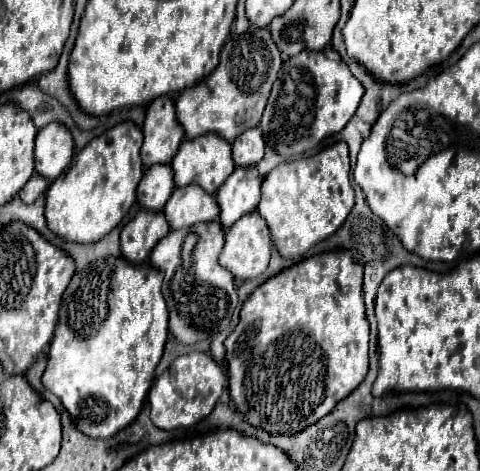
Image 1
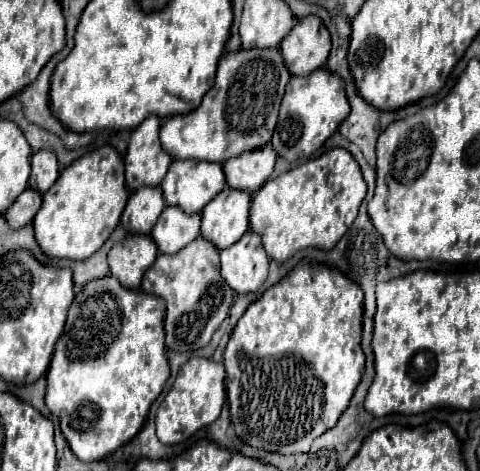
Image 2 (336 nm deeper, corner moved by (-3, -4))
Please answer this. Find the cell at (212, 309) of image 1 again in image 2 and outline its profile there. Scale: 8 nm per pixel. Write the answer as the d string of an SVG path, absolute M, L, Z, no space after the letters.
M197 237L175 255L157 255L157 261L143 277L141 289L167 301L167 347L179 353L205 347L233 305L233 289L219 273L219 249L203 237Z

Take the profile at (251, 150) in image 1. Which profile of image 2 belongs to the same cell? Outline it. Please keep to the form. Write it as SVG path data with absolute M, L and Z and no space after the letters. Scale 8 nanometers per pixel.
M273 145L243 151L241 155L223 163L227 185L233 189L245 189L249 193L255 193L273 173L275 159L277 153Z

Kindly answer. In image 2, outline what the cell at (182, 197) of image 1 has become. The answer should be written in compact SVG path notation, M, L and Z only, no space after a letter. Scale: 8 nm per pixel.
M167 205L165 213L157 219L153 227L153 241L157 243L161 253L177 253L185 245L189 245L201 231L201 215L199 213L185 213L177 205Z

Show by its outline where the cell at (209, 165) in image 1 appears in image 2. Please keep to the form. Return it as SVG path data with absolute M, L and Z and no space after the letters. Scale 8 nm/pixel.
M177 161L169 167L161 189L167 205L179 205L185 213L201 213L203 207L225 187L221 163Z

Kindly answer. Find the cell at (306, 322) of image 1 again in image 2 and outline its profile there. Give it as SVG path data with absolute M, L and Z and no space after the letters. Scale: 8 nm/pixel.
M301 261L277 285L253 301L237 321L225 349L227 399L235 433L251 447L283 455L307 453L309 445L335 427L365 373L361 349L363 293L339 269Z

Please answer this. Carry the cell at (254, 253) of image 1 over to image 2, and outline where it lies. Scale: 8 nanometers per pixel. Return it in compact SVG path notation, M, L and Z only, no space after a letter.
M247 231L235 245L221 251L221 275L227 281L227 285L231 285L233 291L237 293L257 291L265 283L267 267L269 267L269 257L263 249L263 237L253 231Z

